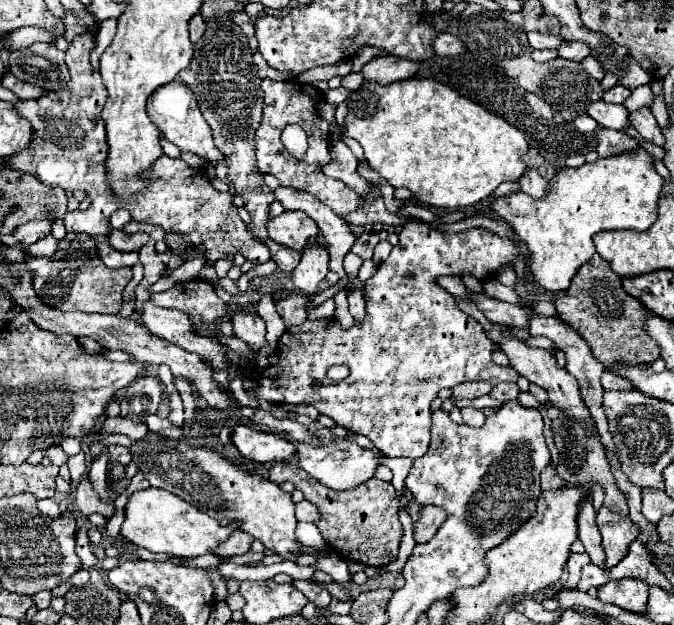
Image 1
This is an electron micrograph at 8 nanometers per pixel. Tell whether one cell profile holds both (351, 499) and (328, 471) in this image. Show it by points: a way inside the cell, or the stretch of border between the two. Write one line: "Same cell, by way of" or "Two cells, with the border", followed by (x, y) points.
Two cells, with the border (296, 461), (303, 470), (307, 471), (311, 478), (336, 491), (356, 488), (376, 477)

